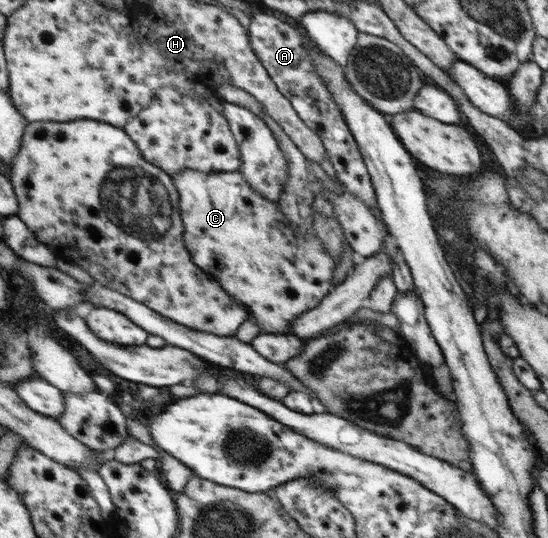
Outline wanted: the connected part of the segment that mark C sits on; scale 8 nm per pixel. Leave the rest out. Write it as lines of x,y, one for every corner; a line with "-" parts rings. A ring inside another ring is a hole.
182,170
170,178
179,192
183,238
196,266
247,308
247,319
252,320
260,332
290,335
291,322
318,306
323,296
334,288
331,279
335,258
324,250
323,243
313,232
297,235
277,203
252,191
240,171
205,174
198,170

